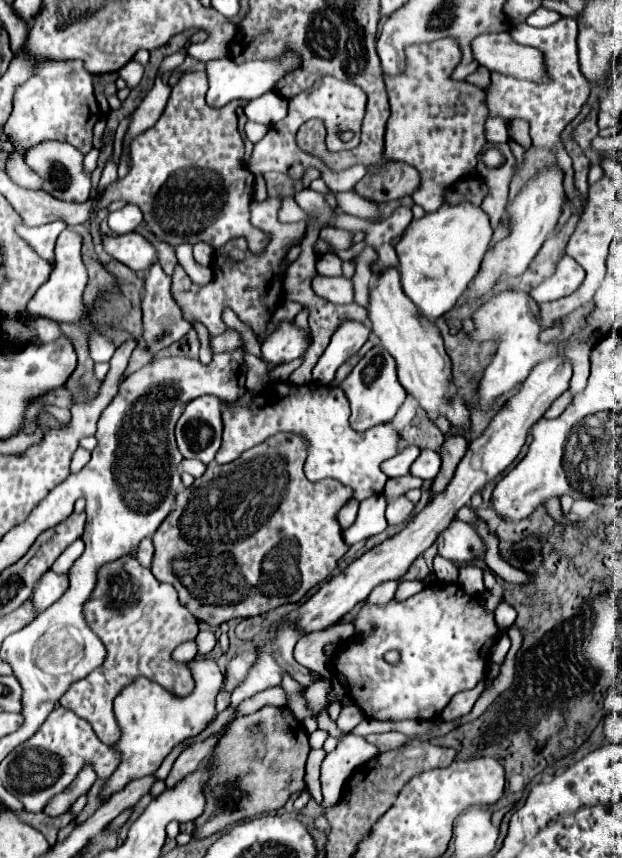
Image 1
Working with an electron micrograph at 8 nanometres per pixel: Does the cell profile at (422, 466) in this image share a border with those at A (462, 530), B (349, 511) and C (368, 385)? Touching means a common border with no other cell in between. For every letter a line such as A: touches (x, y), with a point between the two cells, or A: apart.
A: apart
B: apart
C: apart

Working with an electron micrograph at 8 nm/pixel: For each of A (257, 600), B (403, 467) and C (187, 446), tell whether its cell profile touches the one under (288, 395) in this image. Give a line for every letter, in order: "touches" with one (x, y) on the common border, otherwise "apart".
A: touches (304, 463)
B: touches (384, 461)
C: touches (222, 432)

